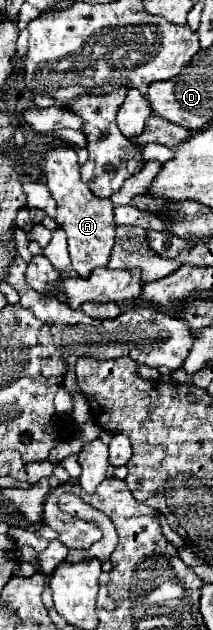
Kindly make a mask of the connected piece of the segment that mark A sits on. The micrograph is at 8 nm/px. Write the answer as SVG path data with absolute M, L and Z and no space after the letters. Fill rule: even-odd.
M59 145L47 149L43 155L43 175L51 197L57 201L57 225L65 229L69 239L71 267L81 275L89 277L95 267L109 261L111 247L115 243L115 221L113 205L109 199L97 199L91 189L81 181L81 171L77 163L77 151L71 145Z

